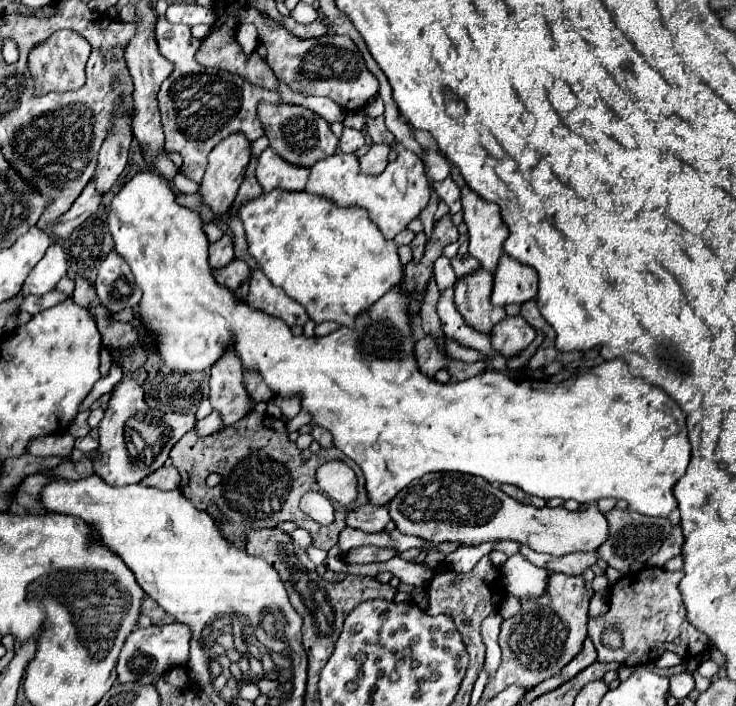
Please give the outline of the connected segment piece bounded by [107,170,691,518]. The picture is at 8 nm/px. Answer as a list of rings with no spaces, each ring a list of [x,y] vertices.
[[[139,172],[135,174],[113,198],[111,202],[111,210],[107,216],[107,226],[113,234],[115,240],[115,250],[127,260],[127,264],[131,266],[131,272],[135,276],[137,286],[143,290],[143,298],[135,310],[135,316],[141,318],[141,322],[145,322],[149,326],[149,330],[157,330],[157,334],[161,334],[159,338],[159,358],[161,364],[173,370],[183,370],[183,372],[203,372],[203,370],[211,370],[217,360],[223,356],[223,352],[227,350],[227,346],[231,346],[235,350],[235,354],[241,358],[243,368],[245,370],[253,370],[255,374],[261,376],[261,380],[273,390],[275,396],[279,398],[299,398],[301,402],[301,410],[309,412],[313,422],[317,422],[321,428],[329,430],[333,434],[333,442],[335,448],[339,448],[345,456],[349,456],[351,460],[355,460],[367,480],[367,492],[369,492],[369,500],[371,504],[387,504],[389,500],[395,498],[395,494],[399,490],[403,490],[411,480],[425,476],[427,472],[463,472],[463,474],[473,474],[473,476],[481,476],[487,482],[497,482],[497,484],[513,484],[519,486],[521,490],[525,490],[531,496],[539,496],[539,498],[563,498],[563,500],[575,500],[579,504],[591,504],[591,502],[599,502],[601,498],[615,498],[615,500],[625,500],[629,510],[635,510],[639,514],[645,516],[663,516],[667,518],[669,512],[673,508],[677,508],[677,502],[671,494],[673,484],[687,472],[689,460],[691,460],[691,446],[687,440],[687,426],[685,426],[685,414],[683,410],[677,406],[677,402],[673,402],[669,398],[669,394],[665,394],[665,390],[647,384],[643,378],[635,378],[629,372],[629,366],[623,358],[617,360],[609,360],[603,362],[599,366],[595,366],[593,370],[573,376],[569,380],[563,380],[559,384],[553,382],[543,382],[543,380],[535,380],[535,378],[523,378],[523,380],[511,380],[501,372],[493,372],[493,370],[485,370],[465,382],[453,382],[453,384],[439,384],[435,378],[429,378],[427,374],[423,374],[417,368],[417,358],[413,354],[413,346],[415,346],[415,338],[413,338],[413,326],[411,326],[411,318],[409,318],[409,298],[407,294],[395,286],[393,290],[389,290],[385,294],[385,298],[377,300],[367,312],[361,312],[353,326],[341,326],[337,332],[331,332],[327,336],[311,336],[305,338],[291,334],[289,326],[285,322],[281,322],[279,318],[271,318],[265,312],[259,312],[255,308],[251,308],[247,302],[237,300],[235,294],[231,290],[225,290],[221,284],[217,284],[217,280],[213,278],[213,268],[209,268],[209,238],[203,230],[203,220],[197,212],[183,208],[175,202],[175,194],[169,188],[169,182],[165,182],[165,178],[157,176],[155,172]]]

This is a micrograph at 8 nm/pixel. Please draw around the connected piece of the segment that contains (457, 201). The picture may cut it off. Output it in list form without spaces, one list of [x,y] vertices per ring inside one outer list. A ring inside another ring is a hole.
[[[449,176],[445,178],[443,182],[433,182],[433,190],[437,192],[437,196],[451,208],[449,214],[455,214],[461,210],[461,190],[459,186],[455,184],[455,180]]]

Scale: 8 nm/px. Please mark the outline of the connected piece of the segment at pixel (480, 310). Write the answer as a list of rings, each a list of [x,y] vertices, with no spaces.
[[[477,268],[477,272],[457,280],[455,284],[455,306],[469,326],[489,334],[493,324],[501,322],[507,314],[505,308],[491,304],[493,274]]]

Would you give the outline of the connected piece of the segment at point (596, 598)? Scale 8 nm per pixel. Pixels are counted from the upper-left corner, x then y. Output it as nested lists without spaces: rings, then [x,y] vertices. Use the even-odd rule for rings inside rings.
[[[597,592],[597,594],[593,594],[589,616],[599,616],[599,614],[605,614],[607,610],[609,610],[609,592]]]

